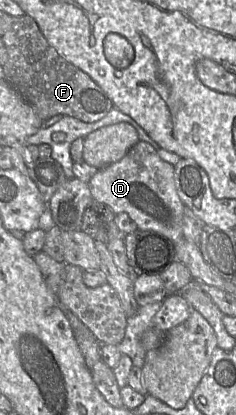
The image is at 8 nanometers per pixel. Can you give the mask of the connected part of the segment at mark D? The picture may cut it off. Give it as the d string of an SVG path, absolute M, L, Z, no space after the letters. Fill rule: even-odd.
M138 141L120 160L105 168L98 169L90 179L89 188L93 201L105 204L113 213L126 213L134 221L138 230L153 231L177 243L183 237L184 204L176 191L174 166L162 160L157 150L147 142Z

